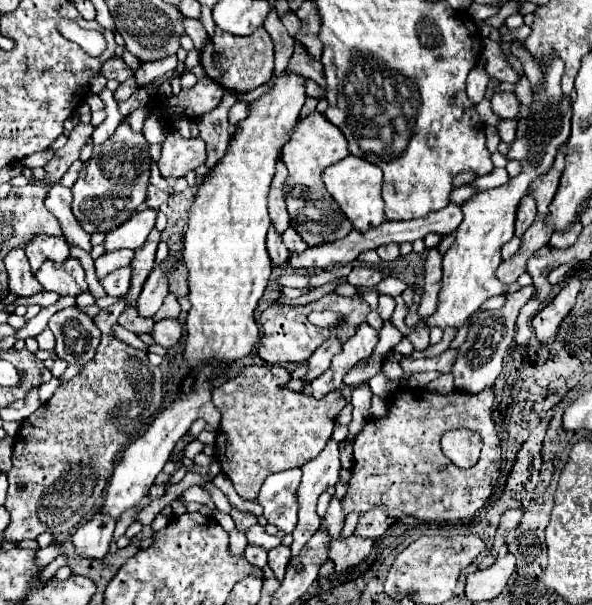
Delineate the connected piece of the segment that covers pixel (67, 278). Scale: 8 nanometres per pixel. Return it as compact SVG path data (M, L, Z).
M67 257L67 261L55 263L45 261L33 277L47 289L57 295L79 295L87 289L85 271L75 257Z

